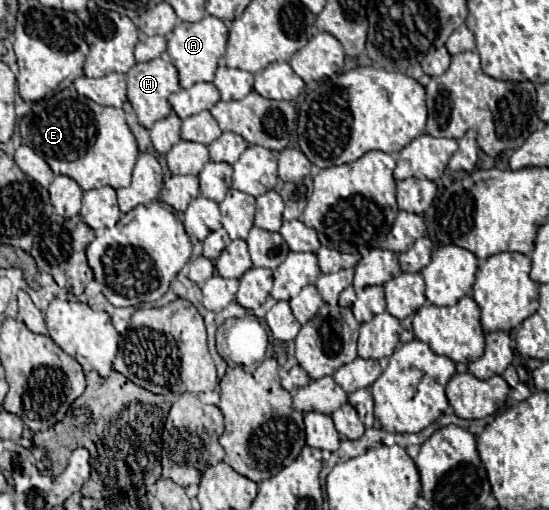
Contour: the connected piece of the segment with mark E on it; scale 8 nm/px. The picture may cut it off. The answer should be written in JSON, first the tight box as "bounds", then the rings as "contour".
{"bounds":[19,88,139,190],"contour":[[[67,88],[51,98],[33,102],[31,110],[31,116],[25,116],[19,124],[23,144],[31,146],[31,150],[35,150],[55,174],[73,178],[83,190],[101,186],[117,190],[131,184],[131,172],[139,148],[121,108],[101,106],[87,96],[77,94],[75,88]]]}

